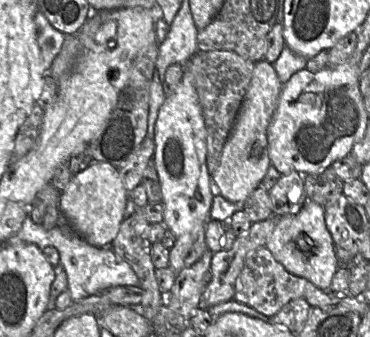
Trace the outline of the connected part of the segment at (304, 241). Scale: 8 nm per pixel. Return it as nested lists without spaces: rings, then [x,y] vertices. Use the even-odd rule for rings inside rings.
[[[308,200],[296,215],[280,216],[265,247],[289,273],[304,278],[319,289],[326,290],[339,268],[336,248],[325,224],[325,209]]]

